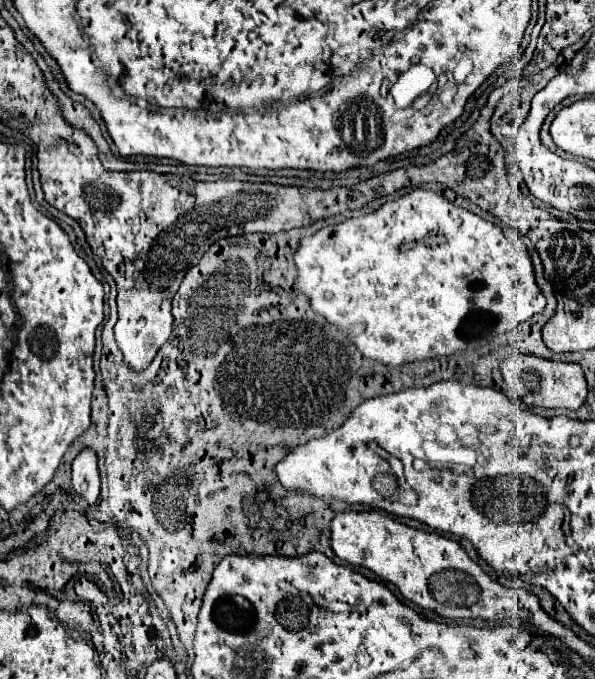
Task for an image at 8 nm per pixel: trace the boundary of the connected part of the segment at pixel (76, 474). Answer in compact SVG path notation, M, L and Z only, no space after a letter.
M84 448L72 462L72 486L88 502L94 504L100 494L98 456L92 448Z

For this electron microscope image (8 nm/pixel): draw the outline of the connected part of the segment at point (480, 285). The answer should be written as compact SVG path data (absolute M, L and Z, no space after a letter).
M416 188L410 194L404 194L402 198L394 200L394 202L386 202L380 210L376 212L368 212L362 214L358 218L350 218L346 222L340 222L336 226L326 226L320 232L316 232L314 236L308 236L300 242L298 252L294 254L294 262L298 268L298 290L302 290L312 304L312 310L316 314L322 314L328 322L332 322L334 326L338 326L342 332L348 334L348 338L356 344L356 348L372 360L378 360L386 366L400 366L412 360L426 360L426 358L434 358L434 356L450 356L454 352L462 352L466 348L478 348L482 344L486 344L490 338L494 338L496 334L504 334L508 330L514 330L518 324L526 322L528 318L532 318L534 314L540 314L546 306L546 298L540 292L536 278L534 278L534 268L528 256L528 250L524 246L524 242L510 242L506 240L506 236L502 234L502 230L464 210L458 208L454 204L450 204L444 196L432 192L432 190L422 190Z

